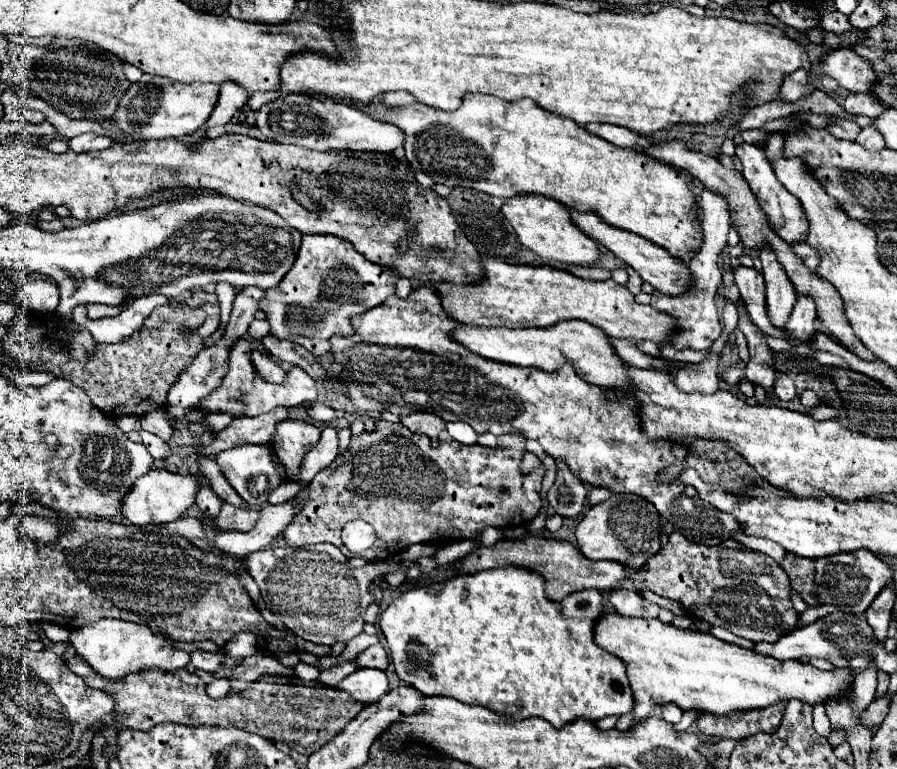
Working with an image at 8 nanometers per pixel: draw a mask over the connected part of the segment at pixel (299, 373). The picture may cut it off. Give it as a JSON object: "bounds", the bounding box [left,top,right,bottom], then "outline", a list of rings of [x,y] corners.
{"bounds":[207,338,317,418],"outline":[[[241,338],[235,342],[235,346],[229,352],[229,372],[227,378],[223,380],[221,388],[217,388],[209,398],[207,398],[207,408],[219,408],[219,412],[231,412],[234,418],[241,416],[255,417],[264,413],[271,412],[277,406],[297,406],[299,402],[313,402],[317,396],[317,384],[301,370],[301,368],[291,368],[287,372],[287,378],[283,384],[269,384],[265,382],[253,362],[251,362],[251,342],[247,338]]]}

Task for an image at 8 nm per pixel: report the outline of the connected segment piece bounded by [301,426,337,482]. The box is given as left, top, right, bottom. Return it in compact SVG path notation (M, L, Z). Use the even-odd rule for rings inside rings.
M325 426L321 432L319 444L303 460L301 480L311 482L319 470L327 468L335 460L335 456L337 456L337 430L331 426Z

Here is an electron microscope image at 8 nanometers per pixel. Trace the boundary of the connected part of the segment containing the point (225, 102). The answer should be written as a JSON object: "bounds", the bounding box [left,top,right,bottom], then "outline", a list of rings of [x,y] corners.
{"bounds":[203,82,249,130],"outline":[[[223,82],[221,84],[221,94],[219,94],[219,102],[213,110],[213,114],[209,116],[209,120],[205,122],[203,130],[209,130],[217,124],[227,124],[233,120],[233,116],[237,114],[237,110],[243,108],[243,104],[247,102],[249,94],[245,88],[233,84],[233,82]]]}

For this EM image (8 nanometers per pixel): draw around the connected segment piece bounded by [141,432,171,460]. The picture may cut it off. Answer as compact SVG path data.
M141 432L141 436L143 436L143 444L151 450L151 456L153 456L155 460L165 460L165 458L171 454L169 446L167 446L159 436L153 436L153 434L149 434L149 432Z

